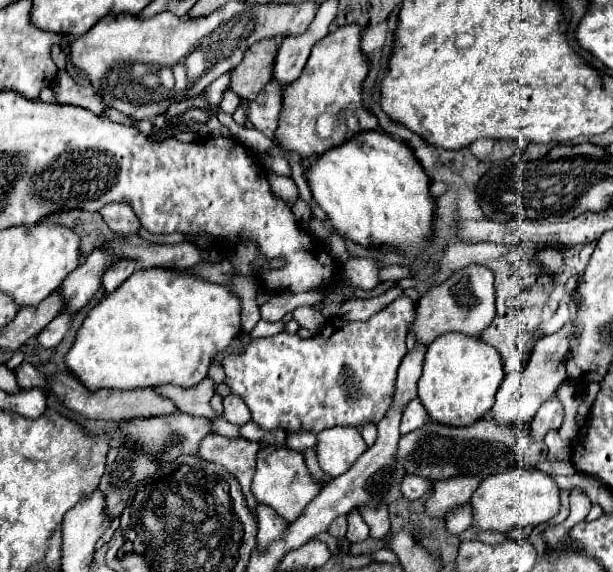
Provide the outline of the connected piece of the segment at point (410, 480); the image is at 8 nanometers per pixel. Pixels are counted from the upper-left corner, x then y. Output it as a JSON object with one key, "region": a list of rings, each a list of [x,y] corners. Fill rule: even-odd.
{"region":[[[406,473],[402,483],[400,483],[400,489],[402,489],[402,495],[406,499],[420,499],[430,489],[430,481],[426,481],[424,477]]]}

